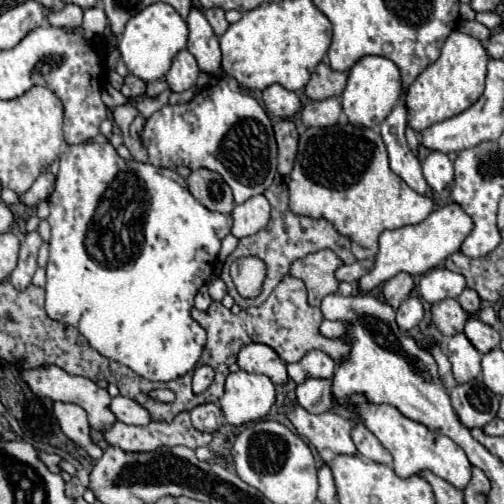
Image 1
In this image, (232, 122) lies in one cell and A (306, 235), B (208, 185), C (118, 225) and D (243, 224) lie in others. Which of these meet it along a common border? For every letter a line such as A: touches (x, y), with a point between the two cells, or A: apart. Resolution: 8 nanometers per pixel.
A: touches (270, 184)
B: touches (221, 176)
C: touches (161, 166)
D: touches (251, 196)

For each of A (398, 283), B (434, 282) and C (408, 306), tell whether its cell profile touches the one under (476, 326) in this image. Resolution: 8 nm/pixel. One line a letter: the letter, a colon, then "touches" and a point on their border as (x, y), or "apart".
A: apart
B: apart
C: apart

